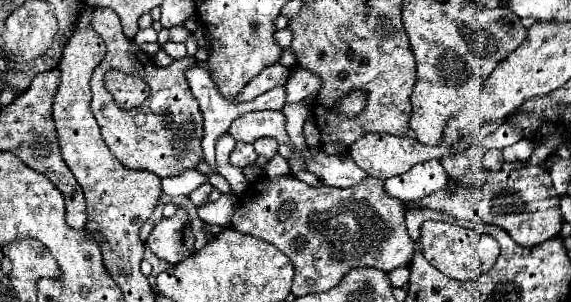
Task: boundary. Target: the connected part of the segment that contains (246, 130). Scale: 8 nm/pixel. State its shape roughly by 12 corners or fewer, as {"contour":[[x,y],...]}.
{"contour":[[282,110],[246,112],[232,122],[234,140],[274,138],[288,160],[292,146]]}

